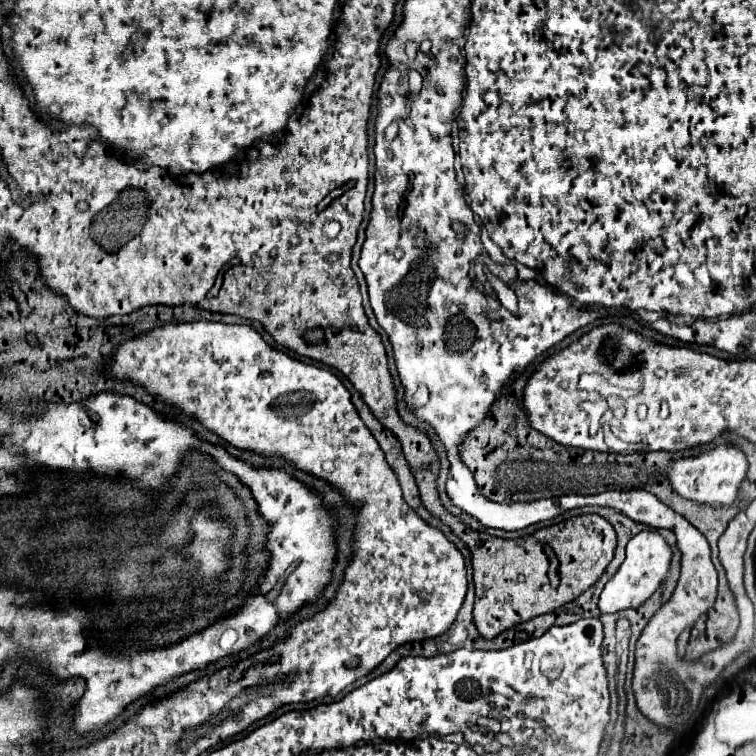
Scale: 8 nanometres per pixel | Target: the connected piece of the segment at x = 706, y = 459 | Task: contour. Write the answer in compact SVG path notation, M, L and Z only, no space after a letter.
M718 444L712 446L710 452L706 454L674 460L666 472L666 478L682 498L692 498L694 502L710 506L726 506L726 502L736 500L740 484L746 478L746 472L748 472L746 454L734 444Z

